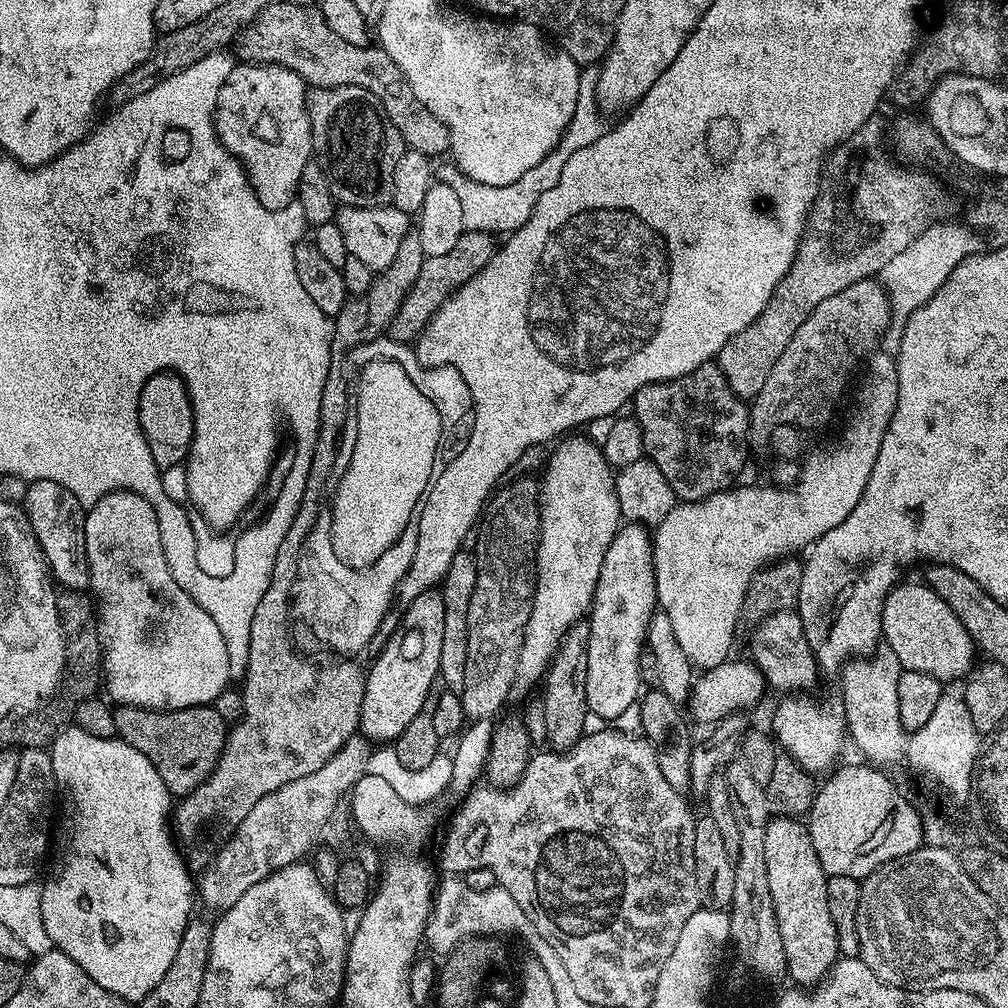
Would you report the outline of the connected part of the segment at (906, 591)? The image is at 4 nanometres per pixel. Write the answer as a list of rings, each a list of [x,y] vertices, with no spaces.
[[[901,583],[892,589],[884,604],[882,636],[887,647],[894,650],[901,669],[906,672],[925,672],[942,682],[967,677],[974,668],[974,645],[960,619],[942,602],[938,593],[927,583]]]

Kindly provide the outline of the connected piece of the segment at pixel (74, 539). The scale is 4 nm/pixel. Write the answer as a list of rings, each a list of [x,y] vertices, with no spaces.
[[[33,480],[28,485],[28,493],[22,507],[28,515],[28,525],[44,554],[44,563],[51,579],[57,585],[64,584],[60,586],[68,590],[87,589],[88,555],[84,529],[86,509],[78,502],[78,498],[74,498],[74,494],[66,490],[66,486],[58,486],[58,482]]]

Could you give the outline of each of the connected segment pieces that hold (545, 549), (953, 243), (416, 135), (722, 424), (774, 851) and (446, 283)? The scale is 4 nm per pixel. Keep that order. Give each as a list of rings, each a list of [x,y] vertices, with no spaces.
[[[567,440],[560,442],[565,444],[555,445],[556,453],[549,458],[540,484],[536,593],[512,683],[512,696],[516,698],[526,695],[535,684],[537,687],[543,681],[564,635],[589,615],[602,558],[606,558],[610,542],[622,527],[616,476],[604,457],[603,447],[592,440]]]
[[[937,222],[931,224],[923,234],[914,238],[902,254],[894,254],[890,262],[880,271],[879,281],[884,285],[888,301],[892,307],[892,322],[888,325],[882,337],[882,351],[890,357],[895,358],[902,342],[902,330],[906,322],[916,310],[930,298],[954,274],[954,270],[964,261],[967,256],[973,255],[981,247],[982,240],[971,228],[960,224],[948,224],[949,222]]]
[[[273,2],[269,8],[260,11],[258,18],[254,18],[250,27],[240,33],[235,41],[235,48],[237,52],[235,55],[237,57],[240,55],[241,61],[253,64],[277,64],[286,70],[294,70],[294,74],[301,76],[305,85],[312,88],[348,86],[370,90],[370,94],[374,94],[374,98],[378,98],[378,102],[394,122],[394,126],[399,130],[400,137],[403,138],[408,148],[418,150],[429,158],[437,158],[436,156],[442,155],[443,152],[445,155],[451,149],[452,143],[446,126],[442,126],[442,122],[438,122],[438,118],[434,118],[434,114],[430,114],[430,110],[426,110],[426,106],[422,106],[422,102],[418,102],[418,97],[414,95],[410,82],[402,74],[402,70],[398,70],[394,58],[390,58],[390,54],[386,54],[383,47],[350,46],[350,42],[338,38],[338,34],[334,34],[334,30],[330,30],[330,26],[326,26],[326,18],[322,18],[319,7],[294,6],[290,2],[284,2],[284,4]]]
[[[715,363],[704,364],[678,380],[648,384],[636,393],[634,419],[640,423],[644,454],[670,484],[677,501],[705,500],[716,492],[726,492],[737,483],[736,475],[744,468],[750,445],[750,412],[745,401],[730,390],[724,371]]]
[[[794,816],[769,819],[764,831],[764,857],[766,878],[770,878],[770,898],[774,902],[774,914],[778,918],[778,934],[782,934],[782,946],[788,959],[787,975],[793,976],[800,986],[819,985],[838,959],[840,939],[836,937],[834,918],[830,918],[830,902],[826,898],[828,876],[814,850],[807,823]]]
[[[465,230],[458,238],[458,246],[454,246],[454,250],[450,250],[450,254],[427,257],[422,270],[418,270],[418,278],[414,282],[410,294],[406,294],[398,314],[392,319],[392,325],[388,331],[391,339],[397,340],[400,344],[415,345],[420,339],[420,335],[426,330],[430,318],[434,318],[436,311],[463,284],[470,282],[492,261],[493,256],[498,251],[497,241],[492,240],[495,239],[491,232],[470,232]]]

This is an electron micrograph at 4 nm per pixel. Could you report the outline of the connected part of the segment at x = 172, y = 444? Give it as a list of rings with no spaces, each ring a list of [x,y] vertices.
[[[160,372],[152,375],[139,394],[139,424],[142,426],[147,445],[155,458],[155,464],[162,470],[183,463],[192,446],[195,420],[192,400],[184,380],[176,373]]]

